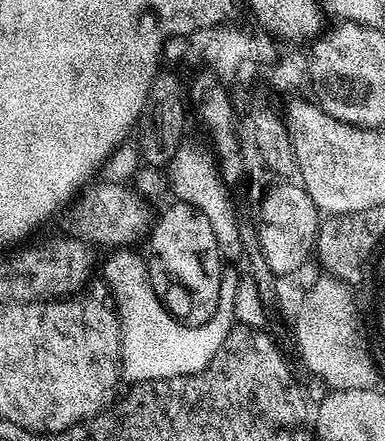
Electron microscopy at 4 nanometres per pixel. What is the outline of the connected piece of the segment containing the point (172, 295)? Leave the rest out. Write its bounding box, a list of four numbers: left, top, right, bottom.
[147,202,222,327]

